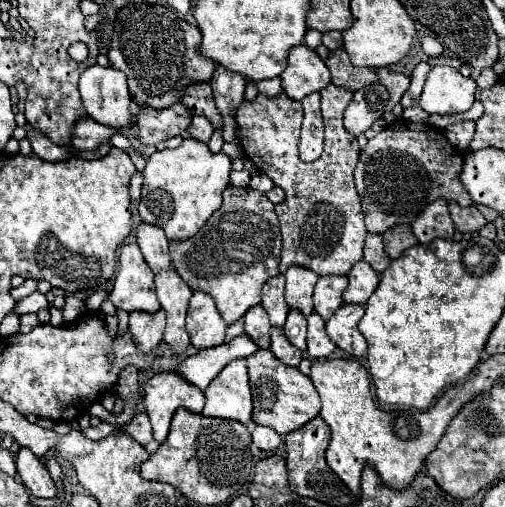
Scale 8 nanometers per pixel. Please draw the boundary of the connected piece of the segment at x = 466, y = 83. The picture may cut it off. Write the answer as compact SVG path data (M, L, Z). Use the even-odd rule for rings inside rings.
M436 65L430 69L428 79L424 83L420 95L420 107L426 113L464 113L476 101L476 81L472 77L464 77L454 67Z

